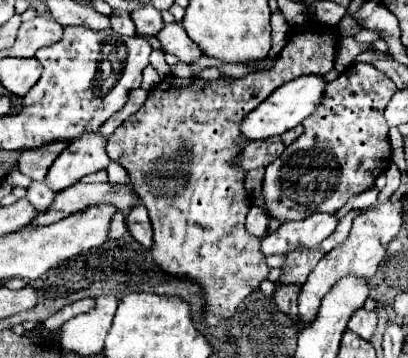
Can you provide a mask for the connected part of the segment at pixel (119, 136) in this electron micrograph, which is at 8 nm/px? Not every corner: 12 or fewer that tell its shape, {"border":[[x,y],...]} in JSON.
{"border":[[294,30],[272,70],[166,76],[106,144],[154,228],[154,262],[220,326],[270,272],[240,122],[332,70]]}

